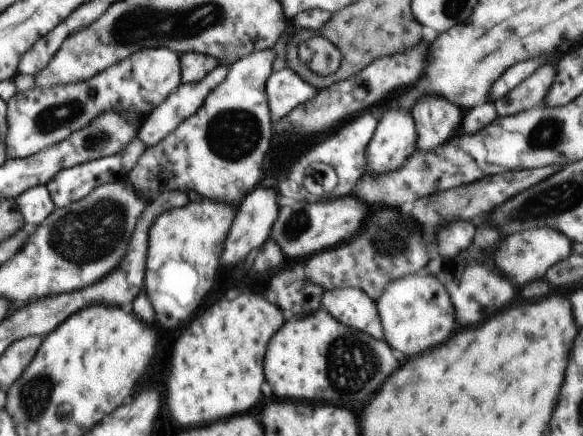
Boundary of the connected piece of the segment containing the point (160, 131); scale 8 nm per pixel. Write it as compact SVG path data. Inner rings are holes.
M225 64L218 65L199 82L190 82L189 84L181 83L178 89L172 92L171 95L150 114L150 117L145 119L145 123L141 125L137 137L143 141L143 144L147 148L158 145L163 139L167 138L167 135L175 131L183 121L192 117L203 106L205 99L225 81L228 72L229 66Z

